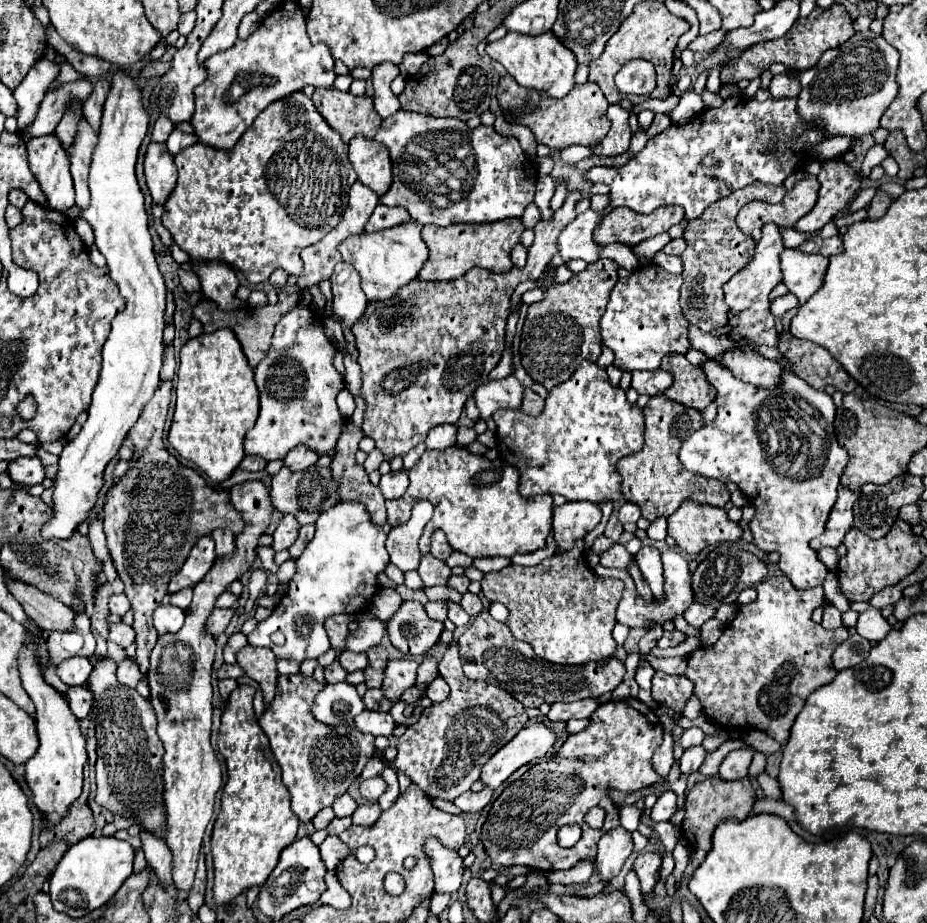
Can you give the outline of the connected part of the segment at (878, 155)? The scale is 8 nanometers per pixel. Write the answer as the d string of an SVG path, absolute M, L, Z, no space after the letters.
M874 144L874 146L868 150L866 158L864 158L864 164L862 164L862 178L868 178L868 176L870 176L870 170L872 170L874 166L878 166L886 156L888 156L888 152L884 150L884 146Z

